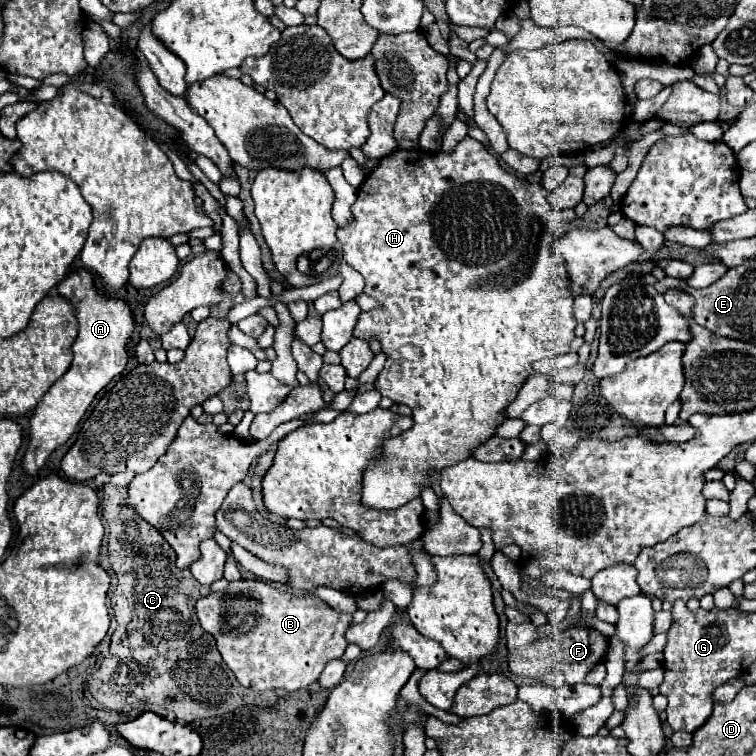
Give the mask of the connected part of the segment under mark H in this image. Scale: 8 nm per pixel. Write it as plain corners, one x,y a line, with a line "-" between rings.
466,136
454,152
446,154
442,150
430,154
426,150
396,150
390,156
382,158
378,166
368,174
364,184
358,188
358,198
352,206
352,220
338,228
338,240
344,250
344,260
358,270
364,280
366,288
364,294
376,298
382,304
382,310
362,312
358,318
358,324
354,328
354,336
358,338
372,338
376,336
382,344
382,350
386,352
386,364
382,372
378,374
376,388
382,396
388,396
396,404
406,404
412,408
412,420
414,426
408,432
402,432
396,438
390,438
382,444
380,454
374,464
370,464
364,470
362,480
362,504
366,508
376,510
396,510
404,504
408,504
414,498
420,498
420,490
426,486
432,486
430,472
442,472
450,464
458,464
460,460
472,458
474,448
478,444
486,442
496,434
496,428
504,422
504,410
510,402
514,402
520,386
534,374
532,364
548,358
554,354
554,348
558,348
558,354
570,352
570,342
574,338
576,318
572,312
572,296
568,290
568,278
566,278
566,264
554,254
552,256
552,242
556,240
556,232
562,228
564,220
560,212
552,210
546,202
546,188
542,184
528,184
526,180
520,182
514,174
508,174
504,168
500,168
498,160
474,138

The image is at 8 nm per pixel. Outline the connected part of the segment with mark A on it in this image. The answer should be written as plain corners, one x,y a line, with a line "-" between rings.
78,268
68,274
58,284
58,292
76,308
80,328
78,338
72,344
74,360
70,370
44,394
30,420
30,444
22,458
22,468
28,474
36,474
46,458
72,436
94,396
126,368
126,338
134,332
134,318
128,302
100,294
94,286
94,276
88,270

